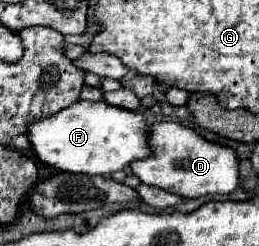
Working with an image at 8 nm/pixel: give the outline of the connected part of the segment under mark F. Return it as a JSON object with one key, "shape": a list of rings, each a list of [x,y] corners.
{"shape":[[[79,100],[73,106],[31,124],[27,136],[41,162],[73,174],[107,176],[153,154],[149,146],[147,118],[141,112],[117,108],[107,102]]]}

